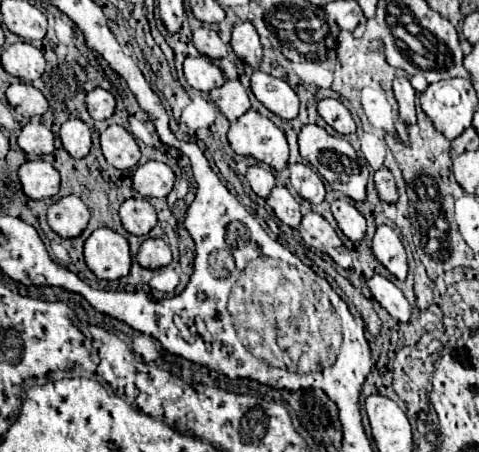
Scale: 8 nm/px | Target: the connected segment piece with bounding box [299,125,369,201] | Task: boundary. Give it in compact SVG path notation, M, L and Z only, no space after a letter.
M303 125L299 131L299 153L301 153L301 157L305 157L311 163L311 167L315 167L321 173L321 177L325 181L329 181L329 185L333 189L345 193L347 197L351 197L355 201L365 199L365 185L367 185L369 171L359 161L357 151L351 147L349 141L345 141L343 137L329 135L319 125Z

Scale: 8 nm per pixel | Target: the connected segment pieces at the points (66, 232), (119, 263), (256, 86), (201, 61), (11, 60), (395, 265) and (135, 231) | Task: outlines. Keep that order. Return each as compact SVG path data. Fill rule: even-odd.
M75 195L59 199L47 211L47 221L51 229L61 237L79 237L87 227L89 217L91 213L87 205Z
M95 229L85 241L85 263L97 279L113 281L129 275L129 241L113 229Z
M255 69L251 75L251 91L277 117L281 119L297 117L299 97L295 95L295 91L289 87L287 81Z
M203 55L197 59L187 57L183 63L183 73L187 83L193 89L199 89L203 93L209 93L211 89L221 87L225 83L223 71L217 65L213 65L209 57L203 57Z
M19 41L15 45L9 45L3 51L1 65L7 73L11 73L23 81L35 81L45 73L47 61L37 47L33 47L27 41Z
M379 225L373 237L373 253L375 257L399 279L407 277L407 253L399 235L389 225Z
M143 197L127 199L119 209L119 217L131 235L147 235L157 225L155 207Z

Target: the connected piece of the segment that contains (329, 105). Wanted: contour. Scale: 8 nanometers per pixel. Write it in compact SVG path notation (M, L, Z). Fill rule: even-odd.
M321 99L317 105L317 111L325 119L325 123L331 125L337 133L341 135L355 133L355 121L349 109L339 99Z

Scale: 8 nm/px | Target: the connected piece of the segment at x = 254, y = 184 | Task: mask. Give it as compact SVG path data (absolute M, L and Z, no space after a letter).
M251 165L251 167L247 167L245 179L249 181L251 189L259 197L267 197L271 193L271 189L275 187L275 177L273 177L271 169L265 167L265 165Z

